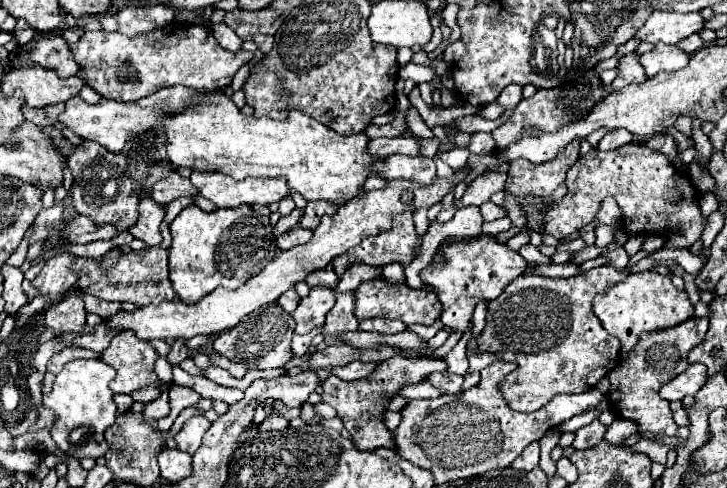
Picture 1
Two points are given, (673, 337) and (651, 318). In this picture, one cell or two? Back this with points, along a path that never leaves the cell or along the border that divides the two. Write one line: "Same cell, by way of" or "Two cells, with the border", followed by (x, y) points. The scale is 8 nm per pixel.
Two cells, with the border (620, 362), (624, 362), (637, 349), (641, 335), (655, 331), (666, 331), (666, 328), (679, 326), (682, 322), (694, 316)

